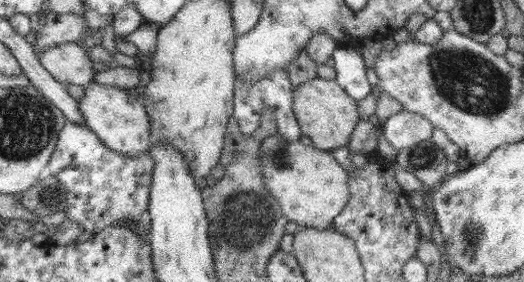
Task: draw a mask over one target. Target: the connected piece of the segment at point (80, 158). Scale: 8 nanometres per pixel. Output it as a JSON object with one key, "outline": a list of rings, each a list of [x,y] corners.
{"outline":[[[66,121],[58,134],[46,172],[56,176],[68,192],[66,209],[63,211],[67,213],[69,220],[81,224],[83,232],[92,232],[94,235],[103,232],[109,225],[120,224],[127,218],[139,218],[148,209],[153,167],[150,148],[139,156],[121,156],[107,147],[85,124]]]}

